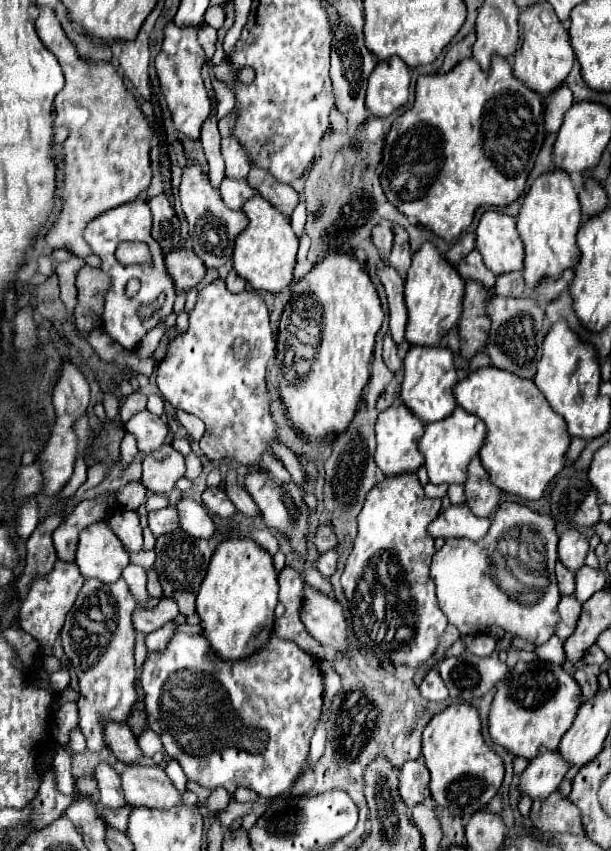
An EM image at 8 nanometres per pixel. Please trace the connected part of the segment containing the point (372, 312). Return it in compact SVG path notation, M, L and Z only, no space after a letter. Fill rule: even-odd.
M336 254L328 256L328 260L322 260L308 272L304 280L300 280L292 288L290 302L284 308L280 326L320 326L320 346L316 348L316 358L312 362L312 370L306 376L304 382L288 382L282 378L282 388L280 390L280 400L286 410L288 420L292 422L292 428L300 434L304 434L310 440L318 438L334 438L336 434L342 434L348 424L352 422L360 400L362 400L362 390L370 378L370 360L374 352L374 338L376 332L380 330L384 322L384 312L380 298L376 294L376 288L370 280L370 276L352 260L352 256Z

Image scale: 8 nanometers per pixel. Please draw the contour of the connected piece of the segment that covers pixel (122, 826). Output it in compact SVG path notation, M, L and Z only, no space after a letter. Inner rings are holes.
M96 804L96 814L100 816L100 820L104 820L106 826L116 828L116 830L126 830L130 812L132 812L132 808L128 808L128 806L122 806L122 808L112 810L112 808L106 808L102 804Z

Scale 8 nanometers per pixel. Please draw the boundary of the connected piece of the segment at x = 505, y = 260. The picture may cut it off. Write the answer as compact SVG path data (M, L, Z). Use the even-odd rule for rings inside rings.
M488 210L482 214L476 230L476 248L486 268L496 276L522 270L524 246L514 228L514 218L504 212Z

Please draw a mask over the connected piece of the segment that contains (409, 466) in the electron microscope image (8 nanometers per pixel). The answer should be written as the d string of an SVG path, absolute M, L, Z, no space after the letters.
M396 404L384 412L380 412L378 422L376 422L376 454L374 460L378 468L384 472L384 476L398 476L398 474L408 474L416 472L424 464L424 456L420 456L418 450L418 440L424 432L424 424L404 406Z

